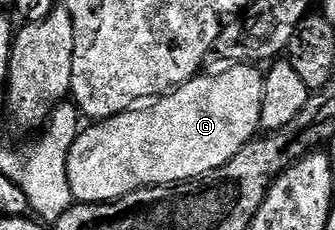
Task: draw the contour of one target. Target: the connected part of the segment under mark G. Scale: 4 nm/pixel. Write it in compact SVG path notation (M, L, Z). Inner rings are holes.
M256 65L226 68L217 76L199 74L151 105L82 129L68 155L74 199L85 204L109 203L139 189L200 179L230 161L260 129L265 78Z

